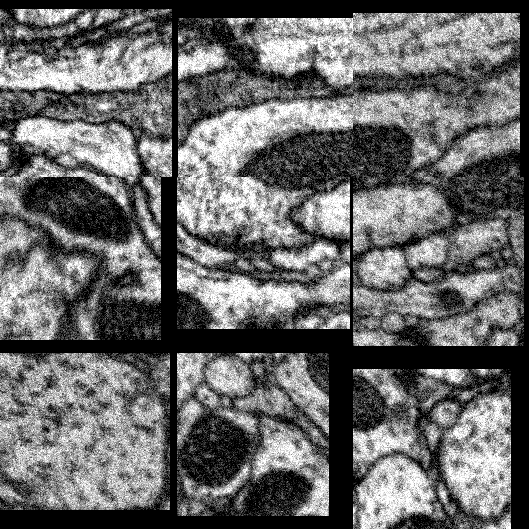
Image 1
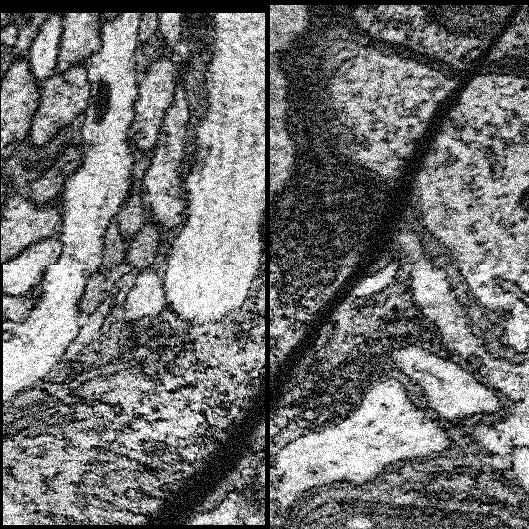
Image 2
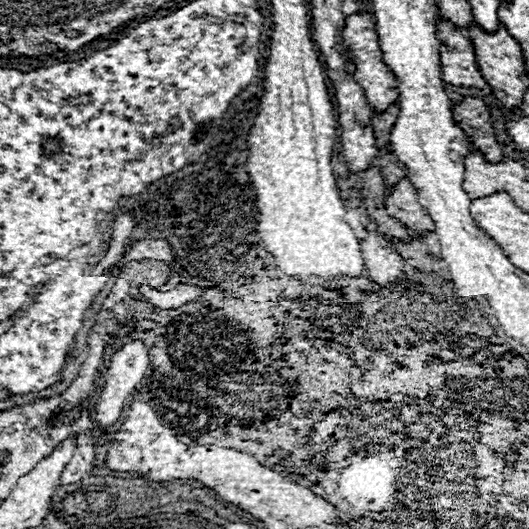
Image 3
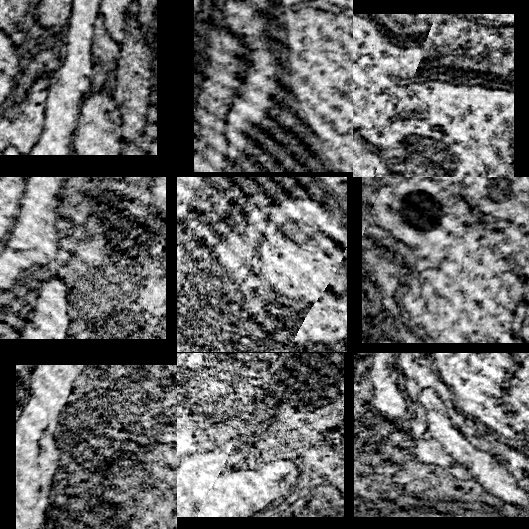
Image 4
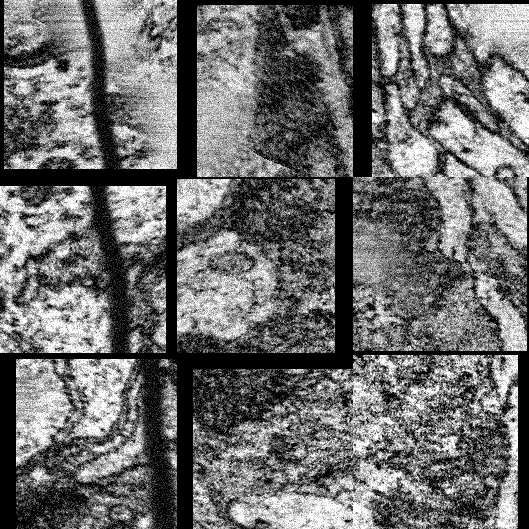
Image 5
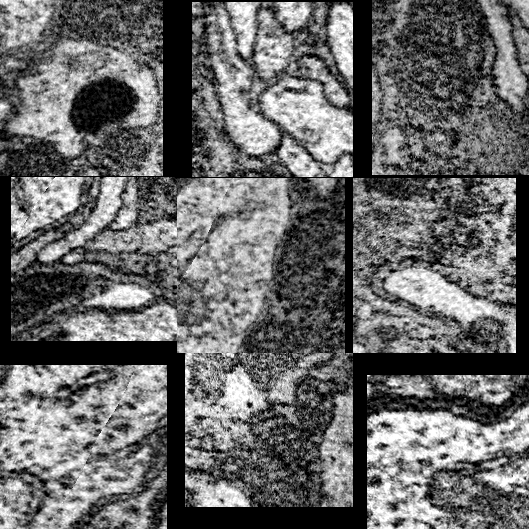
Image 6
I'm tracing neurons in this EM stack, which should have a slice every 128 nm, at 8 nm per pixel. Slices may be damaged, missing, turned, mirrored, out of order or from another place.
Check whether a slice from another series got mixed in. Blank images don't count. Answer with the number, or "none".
1

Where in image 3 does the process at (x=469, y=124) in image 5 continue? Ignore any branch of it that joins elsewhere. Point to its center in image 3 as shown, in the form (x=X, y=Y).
(x=483, y=179)

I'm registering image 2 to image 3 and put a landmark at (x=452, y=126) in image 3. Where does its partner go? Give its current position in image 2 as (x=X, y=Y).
(x=78, y=150)

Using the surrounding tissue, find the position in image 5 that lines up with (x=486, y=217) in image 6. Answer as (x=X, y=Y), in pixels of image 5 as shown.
(x=345, y=430)

